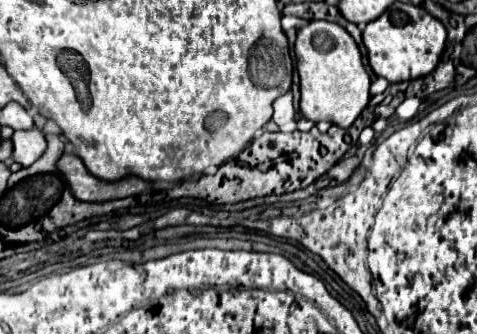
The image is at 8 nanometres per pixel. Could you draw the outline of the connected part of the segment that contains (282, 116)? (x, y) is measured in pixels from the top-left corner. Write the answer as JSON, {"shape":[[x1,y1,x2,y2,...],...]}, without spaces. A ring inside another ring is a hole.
{"shape":[[289,90,287,94,279,96,279,98,275,100,275,104,273,104,273,110,275,110,275,114,273,114,273,120,275,120,279,126,283,126,283,124,289,124,291,120,295,120,293,92]]}

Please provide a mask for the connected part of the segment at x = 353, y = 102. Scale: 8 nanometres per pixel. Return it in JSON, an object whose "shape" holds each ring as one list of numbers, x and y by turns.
{"shape":[[311,20,297,32,295,56,301,76,301,114,315,124,327,120,335,126,349,128,371,100,371,76,363,66,363,56,353,36,335,22]]}

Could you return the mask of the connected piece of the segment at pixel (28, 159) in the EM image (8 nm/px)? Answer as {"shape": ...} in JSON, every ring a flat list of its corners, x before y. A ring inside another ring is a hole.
{"shape":[[39,128,17,130,11,136,11,140,13,140,13,146,15,146,13,160,21,162,23,166,31,166,35,160,39,160,41,154,45,152,45,146,47,146,45,134]]}

